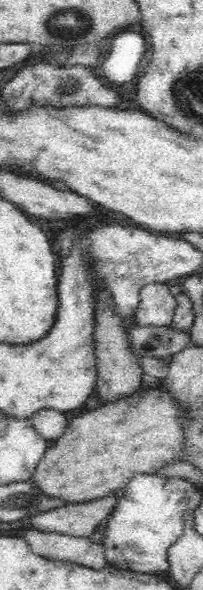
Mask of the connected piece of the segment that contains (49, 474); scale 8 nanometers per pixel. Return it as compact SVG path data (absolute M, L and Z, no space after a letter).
M163 386L144 387L131 398L105 403L69 422L64 434L45 451L30 480L39 492L67 503L85 503L111 495L127 486L133 474L154 474L170 462L182 460L183 410Z

